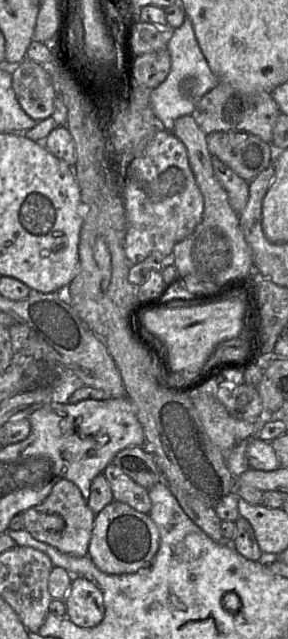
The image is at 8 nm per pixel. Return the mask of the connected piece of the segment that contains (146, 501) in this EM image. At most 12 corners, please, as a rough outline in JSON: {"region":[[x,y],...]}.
{"region":[[109,464],[103,471],[114,500],[148,514],[149,490]]}

